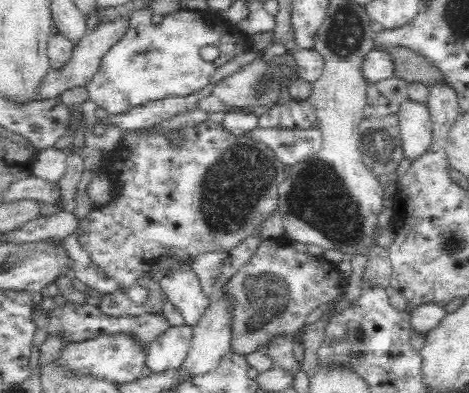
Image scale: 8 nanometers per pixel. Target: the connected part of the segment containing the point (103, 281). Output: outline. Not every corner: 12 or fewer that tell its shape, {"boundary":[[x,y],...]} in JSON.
{"boundary":[[73,233],[62,244],[73,260],[71,271],[101,295],[118,283],[92,261],[81,245],[84,233]]}

